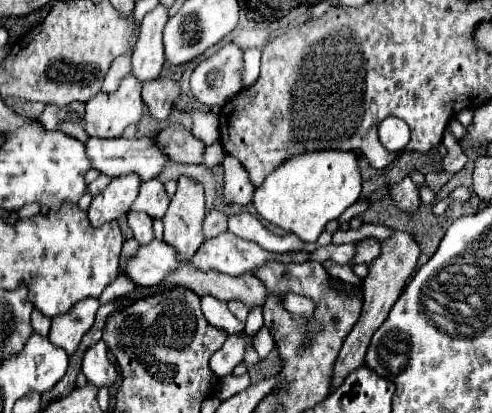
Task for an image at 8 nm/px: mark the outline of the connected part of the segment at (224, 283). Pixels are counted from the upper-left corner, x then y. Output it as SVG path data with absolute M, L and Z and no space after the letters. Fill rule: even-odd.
M183 262L175 274L167 274L163 278L163 284L157 288L173 288L183 286L187 290L193 290L197 296L215 296L223 302L239 300L245 302L247 308L263 306L269 298L269 290L255 274L241 274L241 276L229 276L217 270L199 270L191 262Z

